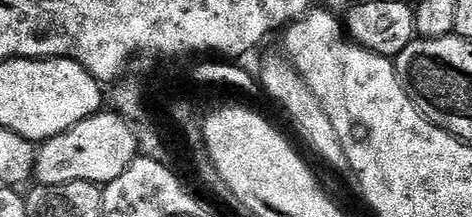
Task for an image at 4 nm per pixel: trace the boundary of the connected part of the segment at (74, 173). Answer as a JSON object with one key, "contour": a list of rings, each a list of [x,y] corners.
{"contour":[[[99,110],[64,134],[45,141],[37,149],[34,176],[38,184],[63,184],[87,180],[99,186],[112,183],[139,155],[138,133],[129,120],[114,110]]]}

